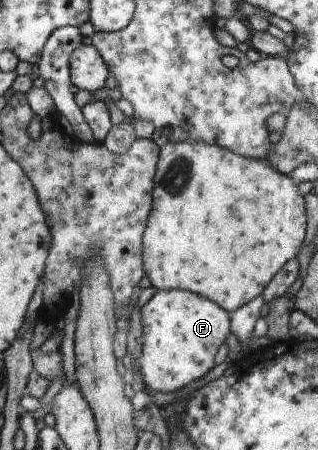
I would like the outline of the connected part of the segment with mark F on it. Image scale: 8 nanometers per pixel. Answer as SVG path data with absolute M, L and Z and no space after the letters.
M159 290L141 309L143 350L138 359L143 381L151 393L169 393L200 380L215 366L215 352L227 340L231 322L217 303L185 290Z

